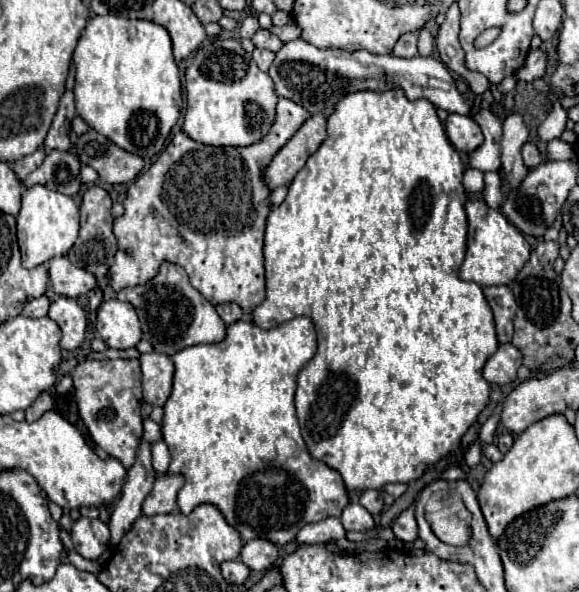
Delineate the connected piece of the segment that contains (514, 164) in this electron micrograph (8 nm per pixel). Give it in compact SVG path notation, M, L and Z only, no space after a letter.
M512 112L504 118L504 134L502 134L502 166L508 172L508 186L518 186L522 178L528 174L528 168L522 162L520 148L530 136L530 126L522 118L522 114Z

